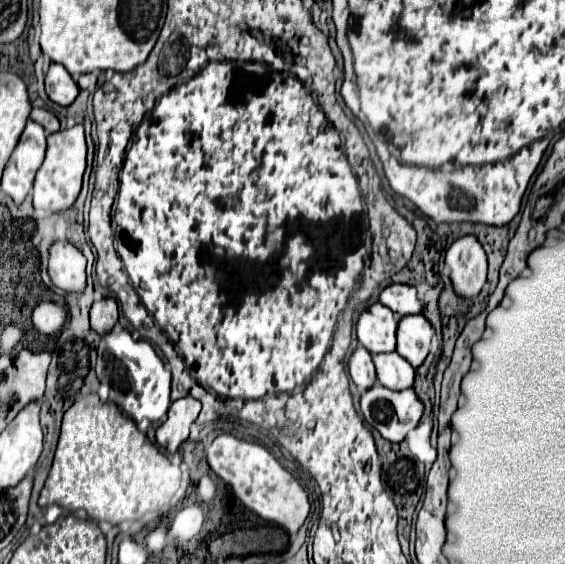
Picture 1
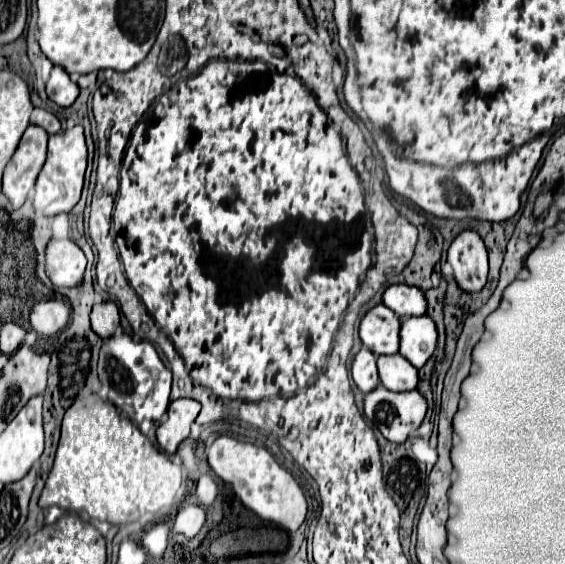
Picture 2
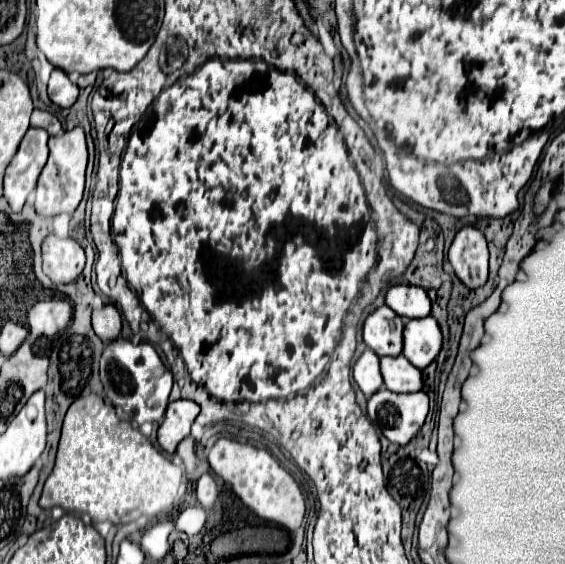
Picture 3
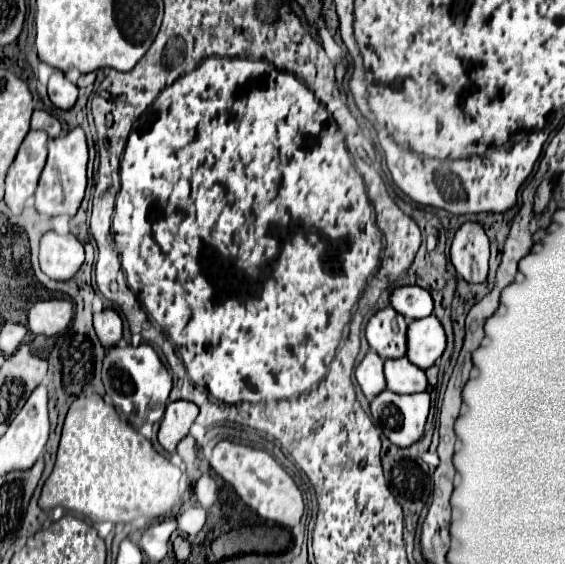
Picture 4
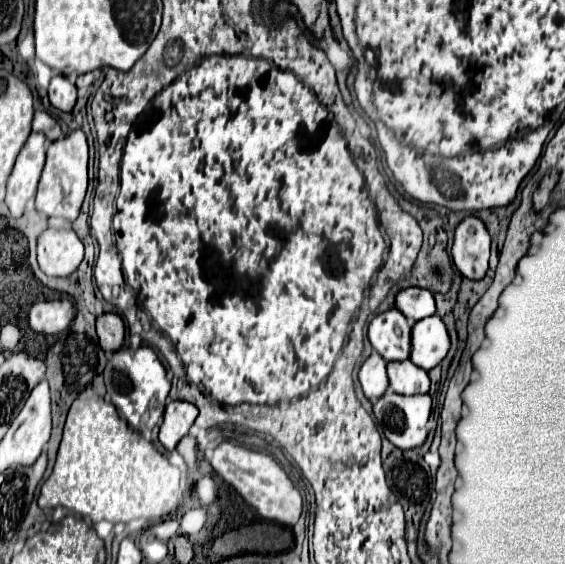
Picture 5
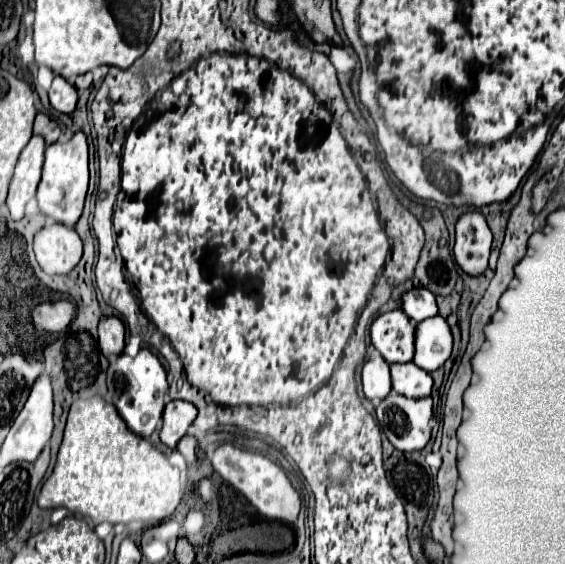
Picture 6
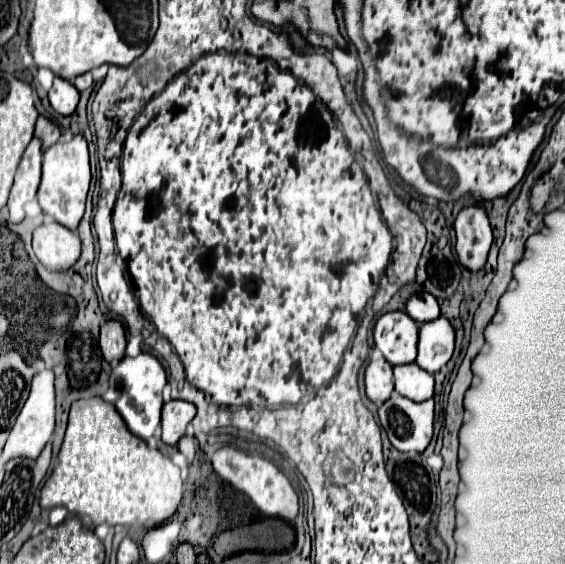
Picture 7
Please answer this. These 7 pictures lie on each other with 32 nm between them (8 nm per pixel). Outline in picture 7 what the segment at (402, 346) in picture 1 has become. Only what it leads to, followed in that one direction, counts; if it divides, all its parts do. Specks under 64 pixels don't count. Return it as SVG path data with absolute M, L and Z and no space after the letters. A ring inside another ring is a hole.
M444 316L420 324L416 364L422 370L430 374L438 372L452 358L452 352L454 352L454 328Z

